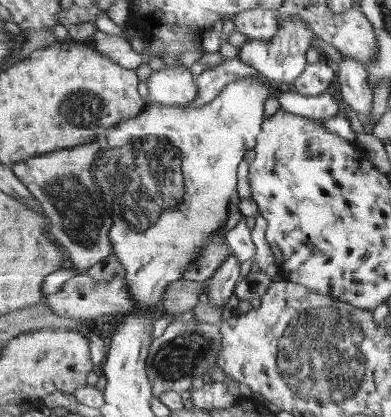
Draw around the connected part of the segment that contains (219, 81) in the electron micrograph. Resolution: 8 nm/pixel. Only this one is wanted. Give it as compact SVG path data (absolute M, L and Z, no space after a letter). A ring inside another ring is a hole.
M231 55L220 65L210 69L204 69L196 76L196 87L198 97L192 103L183 106L186 108L198 109L215 101L220 93L234 81L244 77L258 77L260 71L246 64L242 59Z

